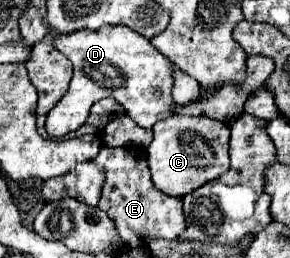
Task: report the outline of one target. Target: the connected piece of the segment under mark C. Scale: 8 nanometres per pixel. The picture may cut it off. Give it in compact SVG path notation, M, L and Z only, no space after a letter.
M172 114L170 118L156 122L152 130L154 130L154 140L146 148L146 156L154 188L158 188L160 192L170 196L184 196L228 172L230 126L226 122L212 120L206 116Z

